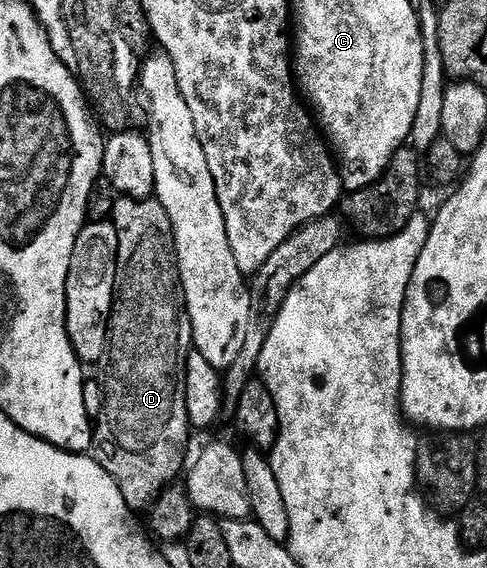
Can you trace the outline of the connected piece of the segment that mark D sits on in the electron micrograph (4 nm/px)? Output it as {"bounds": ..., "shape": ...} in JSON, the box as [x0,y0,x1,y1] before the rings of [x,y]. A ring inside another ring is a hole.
{"bounds":[93,196,193,512],"shape":[[[152,196],[149,198],[135,199],[131,197],[120,197],[119,203],[115,206],[115,215],[113,221],[117,228],[117,240],[119,241],[119,251],[117,252],[117,280],[115,284],[114,306],[111,312],[110,326],[107,332],[107,349],[103,354],[101,368],[103,368],[103,407],[99,410],[99,418],[97,414],[97,425],[93,430],[93,457],[96,462],[101,464],[101,468],[105,468],[105,472],[109,476],[113,476],[113,480],[117,480],[121,496],[125,496],[125,504],[132,512],[146,511],[148,507],[154,503],[155,499],[163,493],[164,489],[176,481],[175,475],[169,469],[169,461],[171,455],[169,436],[173,434],[174,428],[178,422],[186,419],[186,366],[187,357],[193,351],[193,343],[191,341],[191,321],[185,309],[183,301],[183,291],[179,280],[179,263],[175,256],[175,233],[173,232],[173,224],[169,220],[169,212],[165,212],[165,208],[159,203],[159,199]]]}

